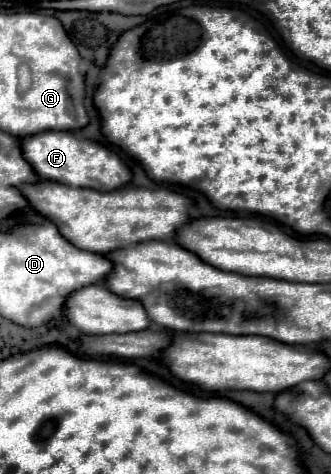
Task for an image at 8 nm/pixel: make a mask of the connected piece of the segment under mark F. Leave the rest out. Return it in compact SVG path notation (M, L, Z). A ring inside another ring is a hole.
M45 131L21 141L23 157L33 165L41 179L69 183L71 187L97 187L97 191L113 191L113 187L127 187L133 183L131 169L117 153L99 143L75 137L69 131Z

